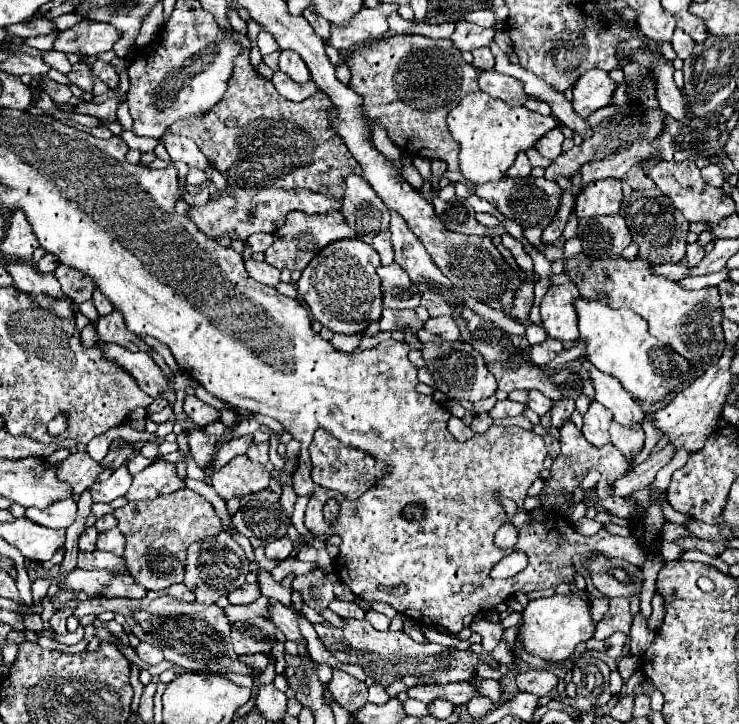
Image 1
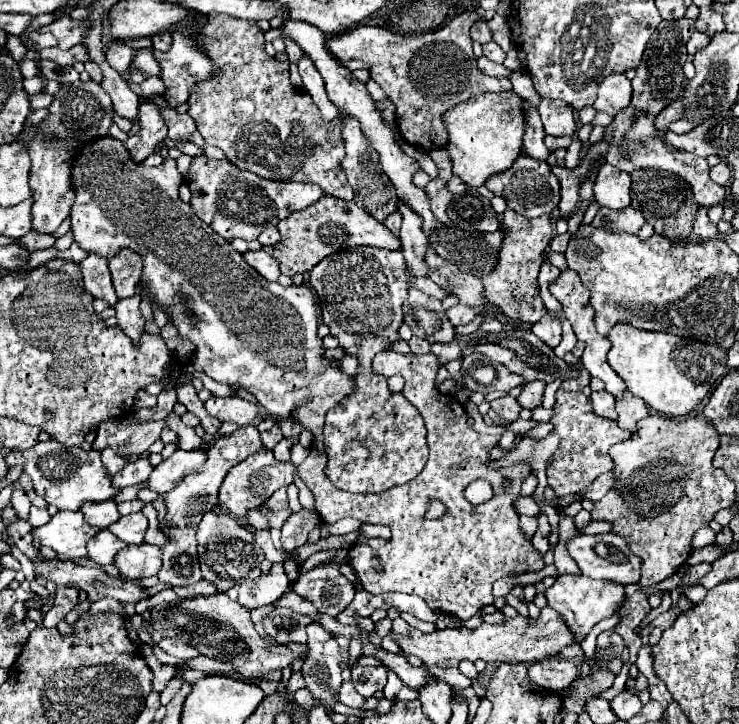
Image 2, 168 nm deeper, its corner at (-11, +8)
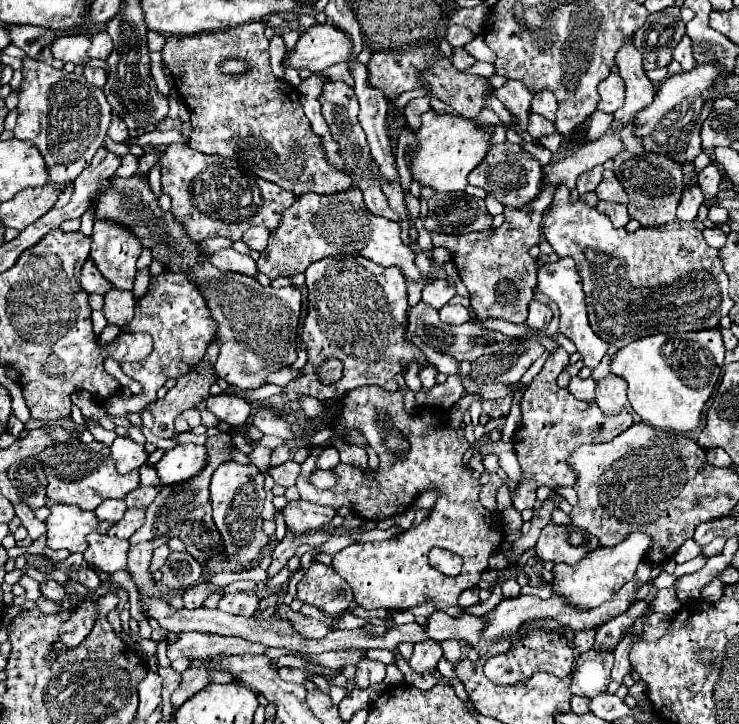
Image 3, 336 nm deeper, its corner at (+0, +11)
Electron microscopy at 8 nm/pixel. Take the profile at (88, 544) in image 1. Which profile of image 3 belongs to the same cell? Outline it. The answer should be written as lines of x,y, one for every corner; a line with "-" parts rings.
94,532
88,534
88,548
84,552
84,560
106,574
112,574
116,570
126,570
126,552
128,540

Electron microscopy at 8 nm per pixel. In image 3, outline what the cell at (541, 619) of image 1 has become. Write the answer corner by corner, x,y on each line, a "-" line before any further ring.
636,532
614,548
598,548
596,552
590,552
578,566
556,564
552,570
554,580
550,582
554,594
562,596
570,606
580,608
580,610
598,608
600,604
608,602
628,580
634,578
634,572
638,564
642,562
642,558
646,556
650,542
652,542
650,536

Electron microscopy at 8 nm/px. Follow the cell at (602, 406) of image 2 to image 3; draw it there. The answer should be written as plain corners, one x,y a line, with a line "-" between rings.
574,376
568,384
568,390
578,398
578,400
584,400
584,402
592,402
594,400
594,388
596,388
596,382
586,378
586,380
580,380
578,376

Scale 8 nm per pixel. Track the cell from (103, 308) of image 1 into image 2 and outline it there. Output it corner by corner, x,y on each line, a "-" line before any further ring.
119,249
113,257
109,257
109,271
117,297
131,297
137,293
137,285
141,281
143,259
131,249

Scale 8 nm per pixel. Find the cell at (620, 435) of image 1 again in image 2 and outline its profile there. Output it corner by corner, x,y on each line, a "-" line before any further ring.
625,391
621,399
617,399
615,411
617,411
617,423
619,423
619,427
621,429
629,429
629,431
635,431
637,421
645,419
649,415
649,409
643,403
643,399
631,395
629,391

